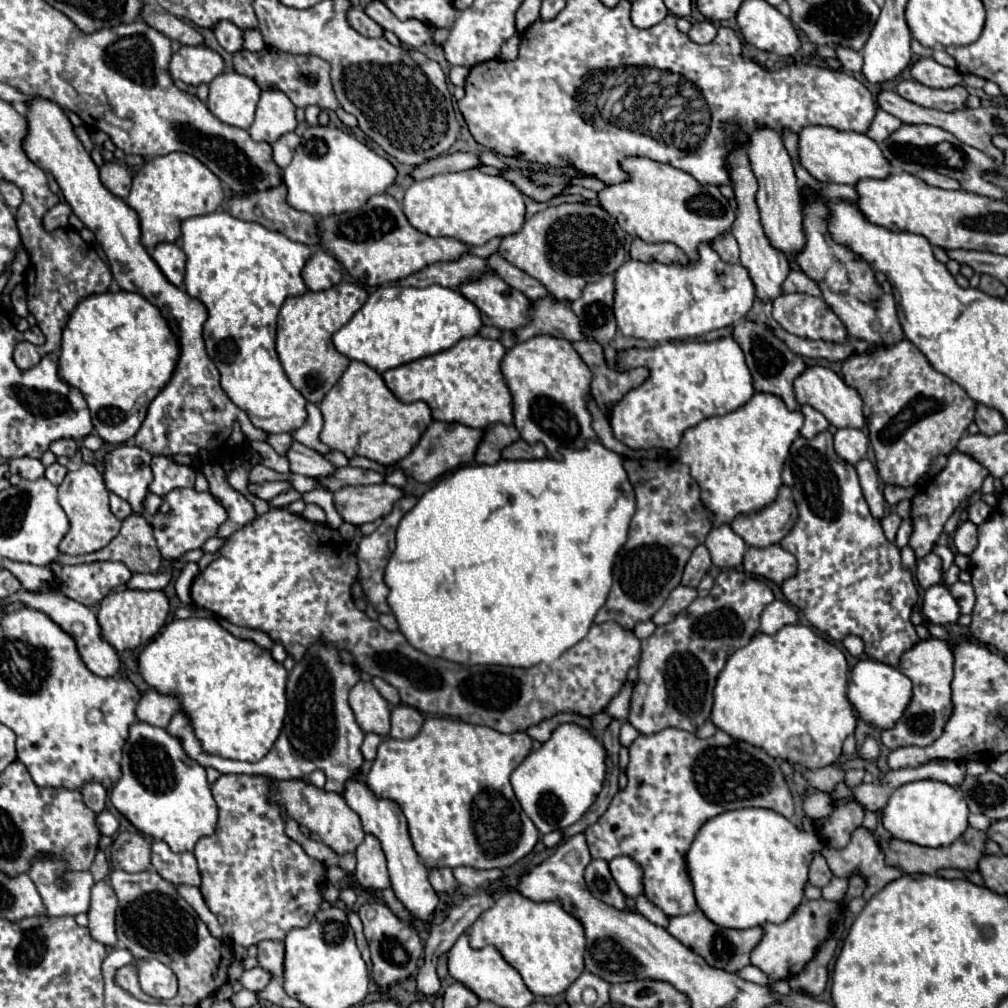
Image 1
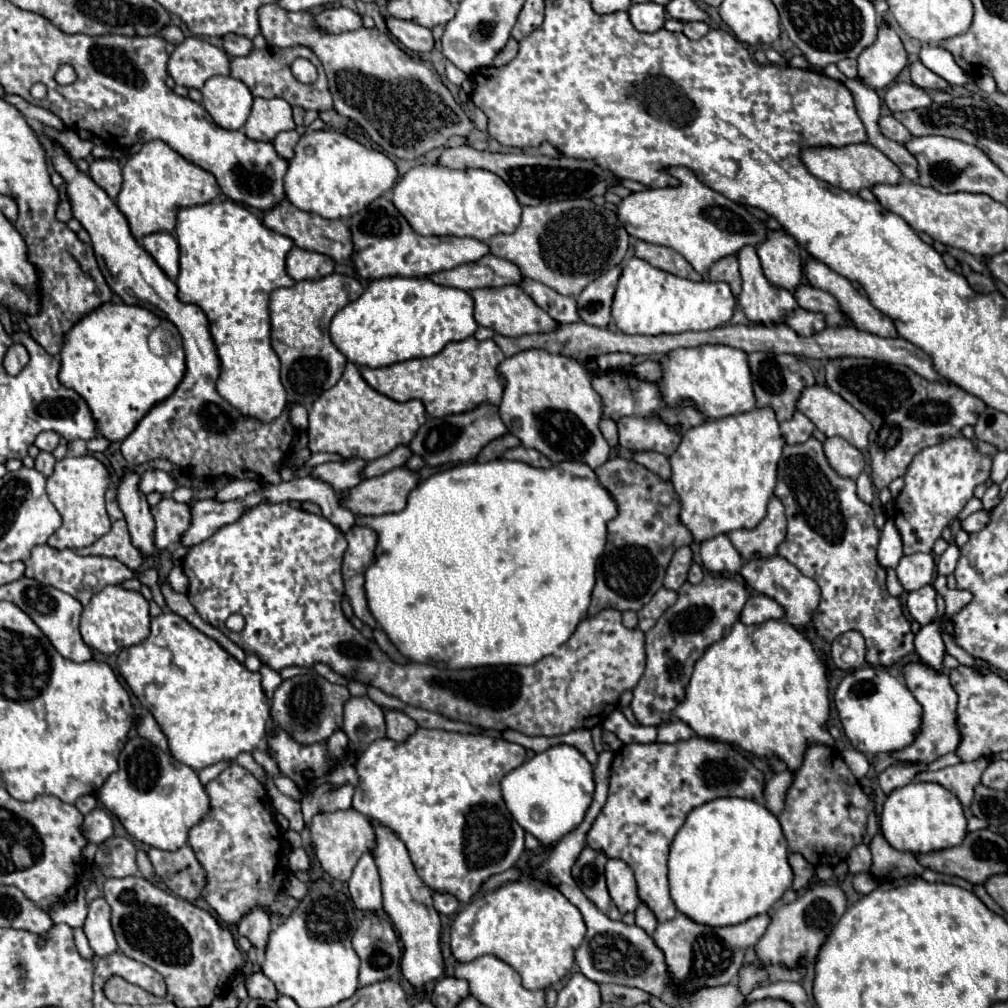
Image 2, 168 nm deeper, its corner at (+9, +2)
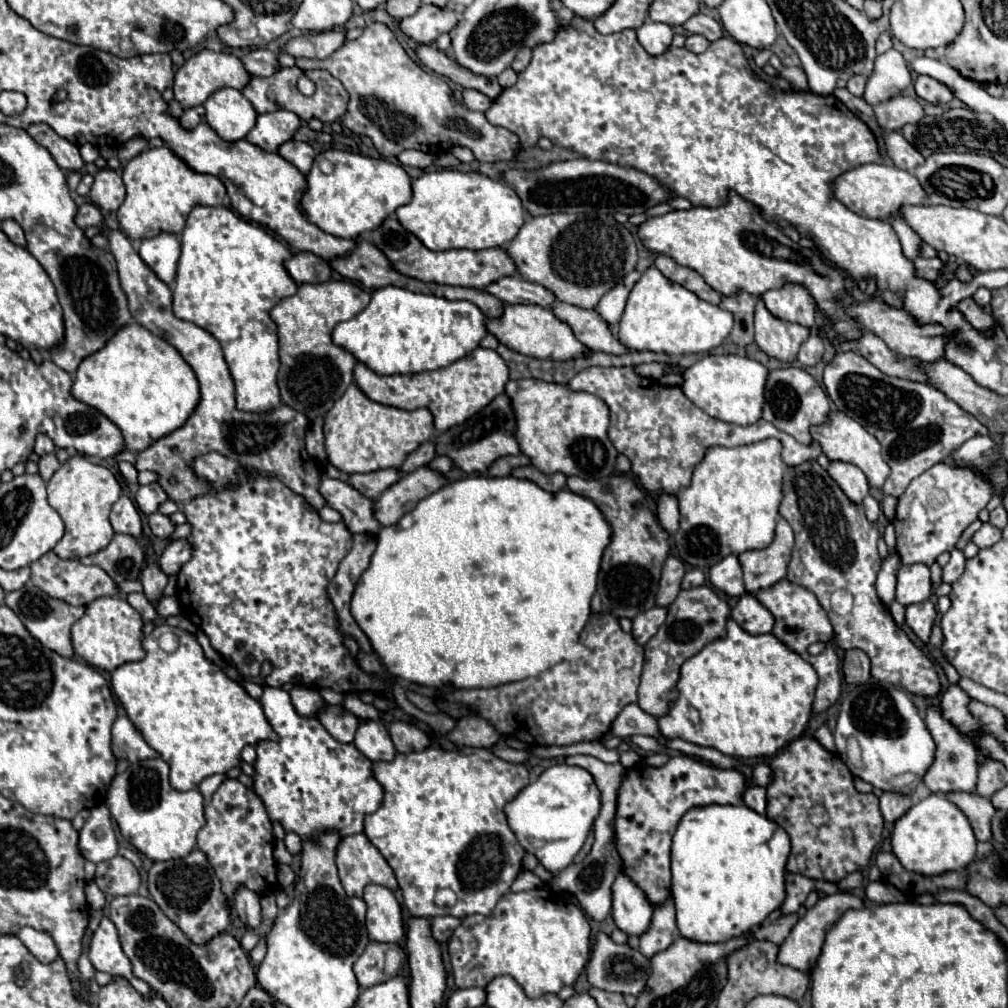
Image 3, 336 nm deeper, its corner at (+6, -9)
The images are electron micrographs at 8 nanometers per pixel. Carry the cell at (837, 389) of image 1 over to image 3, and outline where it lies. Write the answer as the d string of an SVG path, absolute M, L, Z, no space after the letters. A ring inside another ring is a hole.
M835 410L831 412L829 416L829 422L827 424L821 424L821 426L815 426L811 428L811 436L813 440L817 440L823 448L823 452L827 454L829 460L841 460L841 462L851 462L855 466L859 466L865 476L869 478L869 484L871 486L877 486L881 488L885 478L889 476L889 466L883 462L881 458L881 446L879 442L875 440L875 436L871 436L859 422L851 420L847 414Z

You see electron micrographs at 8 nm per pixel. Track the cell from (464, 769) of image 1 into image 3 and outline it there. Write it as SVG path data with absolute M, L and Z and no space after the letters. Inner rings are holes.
M429 746L423 752L409 752L409 754L395 754L393 762L373 762L373 776L375 780L383 786L383 802L381 806L373 812L365 816L365 836L377 846L377 850L383 854L383 858L389 862L389 866L393 868L399 888L403 892L405 898L405 908L409 910L409 914L413 916L457 916L457 918L465 918L471 914L483 914L489 916L491 910L495 908L497 900L509 892L509 886L513 884L513 880L517 878L517 874L523 870L521 866L521 858L525 854L523 846L517 842L515 834L509 830L505 814L503 814L503 806L515 798L515 794L525 788L529 784L529 768L525 764L511 764L505 762L501 758L497 758L495 754L491 754L487 748L471 748L471 746L459 746L455 750L445 750L439 746ZM443 888L451 888L457 894L457 902L451 908L439 908L435 904L435 892L443 890Z

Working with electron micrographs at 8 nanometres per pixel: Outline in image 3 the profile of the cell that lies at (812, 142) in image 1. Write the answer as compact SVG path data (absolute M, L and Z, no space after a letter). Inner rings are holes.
M863 164L859 168L851 168L851 172L843 172L833 180L833 192L839 202L843 202L853 212L865 218L887 218L889 214L899 214L901 204L923 204L927 200L919 180L893 164Z

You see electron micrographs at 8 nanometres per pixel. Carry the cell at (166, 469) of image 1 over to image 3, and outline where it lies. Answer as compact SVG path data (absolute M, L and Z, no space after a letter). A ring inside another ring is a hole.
M153 482L153 484L147 484L147 486L139 486L137 494L135 494L135 502L139 506L141 512L145 514L153 514L157 510L157 506L161 502L169 500L167 492L163 492L161 484L159 482Z

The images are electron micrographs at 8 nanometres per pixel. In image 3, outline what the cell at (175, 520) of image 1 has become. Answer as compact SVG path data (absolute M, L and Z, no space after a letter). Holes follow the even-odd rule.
M153 512L149 516L149 526L151 526L151 532L165 542L169 542L171 534L175 532L175 524L171 522L171 518L165 514L159 514L159 512Z

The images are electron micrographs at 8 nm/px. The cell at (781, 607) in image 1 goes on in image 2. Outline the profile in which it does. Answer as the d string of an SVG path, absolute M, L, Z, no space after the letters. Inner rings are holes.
M752 595L740 613L740 621L746 625L764 623L768 619L782 619L782 617L784 617L784 609L766 595Z

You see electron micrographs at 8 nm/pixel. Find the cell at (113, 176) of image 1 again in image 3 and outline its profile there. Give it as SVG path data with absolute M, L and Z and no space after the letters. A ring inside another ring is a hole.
M111 168L99 170L95 174L95 182L91 186L89 196L101 210L117 212L117 208L125 200L125 186L121 176Z

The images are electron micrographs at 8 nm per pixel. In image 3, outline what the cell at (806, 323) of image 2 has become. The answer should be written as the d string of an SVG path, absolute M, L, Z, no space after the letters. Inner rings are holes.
M811 334L803 344L801 344L801 350L799 350L799 356L797 360L803 364L803 366L813 366L821 360L823 356L823 340L817 336L817 334Z

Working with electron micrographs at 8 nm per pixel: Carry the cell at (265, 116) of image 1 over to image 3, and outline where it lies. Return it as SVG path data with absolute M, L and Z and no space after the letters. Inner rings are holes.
M275 110L257 116L257 124L247 134L247 142L259 146L265 152L277 152L281 144L293 138L301 120L293 112Z

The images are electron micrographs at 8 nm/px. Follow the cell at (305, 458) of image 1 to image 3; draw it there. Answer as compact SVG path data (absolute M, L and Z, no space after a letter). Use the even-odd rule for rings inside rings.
M387 468L387 470L375 470L367 474L349 474L347 484L351 484L355 490L359 490L363 496L377 500L383 490L387 490L391 484L395 484L401 478L399 470Z

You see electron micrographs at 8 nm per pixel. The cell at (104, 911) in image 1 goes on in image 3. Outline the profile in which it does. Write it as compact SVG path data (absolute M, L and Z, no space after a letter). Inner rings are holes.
M109 918L101 920L99 928L95 930L95 934L91 938L89 960L91 960L95 970L101 970L101 972L107 972L107 974L113 974L113 976L125 976L135 986L135 990L139 994L147 996L149 986L133 976L131 962L121 950L117 928L115 928L115 924L111 924Z

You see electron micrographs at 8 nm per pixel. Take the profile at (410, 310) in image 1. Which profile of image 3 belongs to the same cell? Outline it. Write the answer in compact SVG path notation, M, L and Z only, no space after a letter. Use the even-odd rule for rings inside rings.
M397 286L375 290L365 310L333 328L333 344L345 348L357 362L381 376L445 368L473 352L485 336L485 316L475 304L467 300L451 302Z

